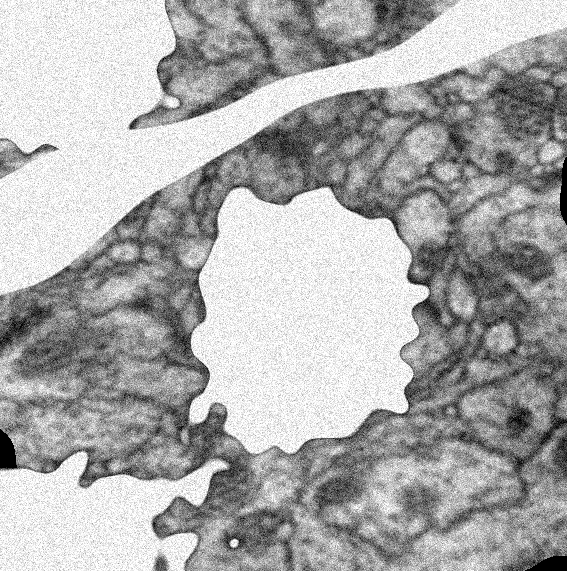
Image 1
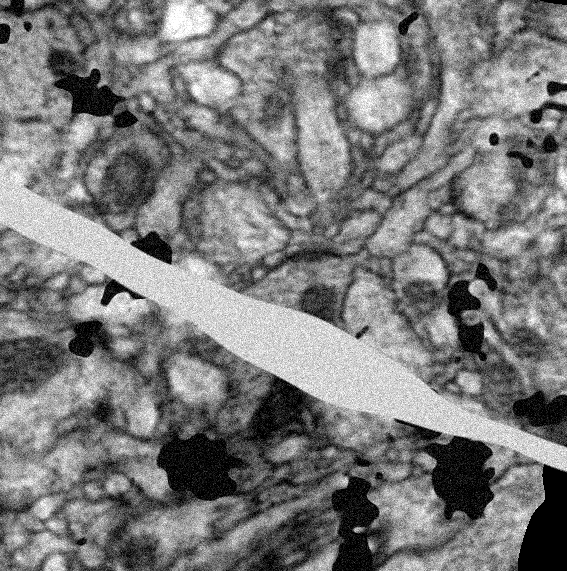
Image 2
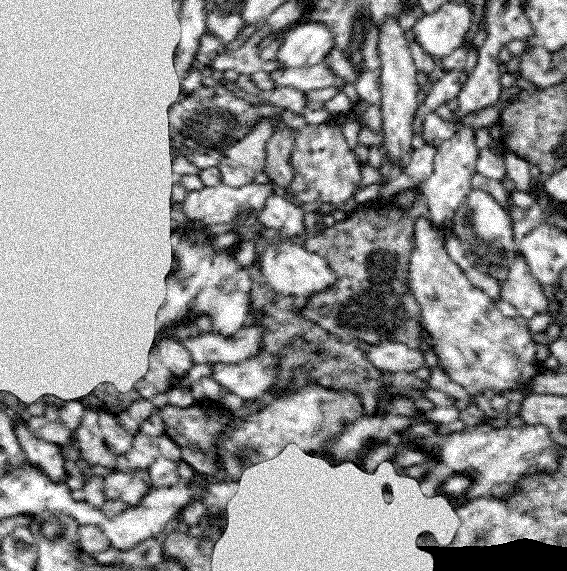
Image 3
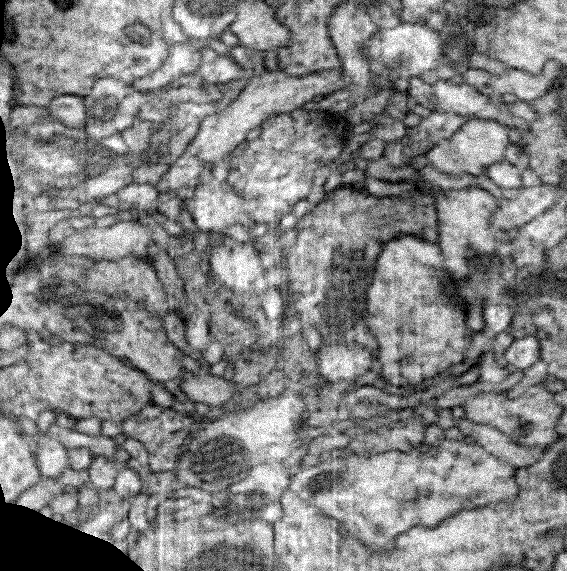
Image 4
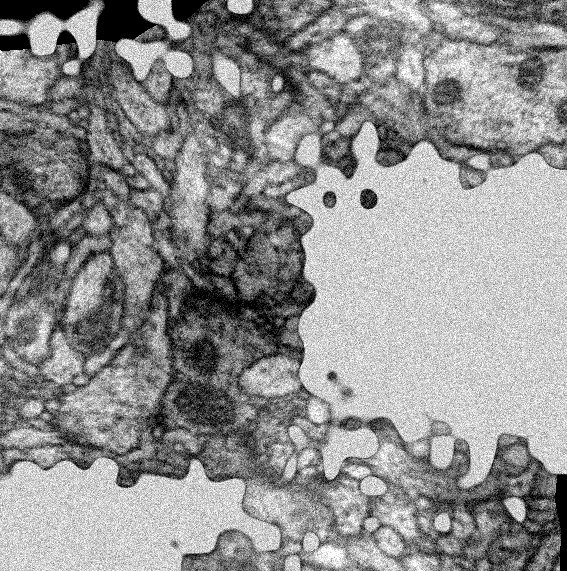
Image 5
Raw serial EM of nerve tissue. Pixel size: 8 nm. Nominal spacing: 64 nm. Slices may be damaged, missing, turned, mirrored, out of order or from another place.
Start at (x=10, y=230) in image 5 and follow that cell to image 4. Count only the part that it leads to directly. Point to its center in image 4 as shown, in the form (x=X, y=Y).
(x=515, y=212)

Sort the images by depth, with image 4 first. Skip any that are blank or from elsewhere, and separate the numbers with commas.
4, 1, 2, 3, 5

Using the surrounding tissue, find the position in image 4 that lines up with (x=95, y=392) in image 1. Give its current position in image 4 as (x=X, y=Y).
(x=101, y=344)

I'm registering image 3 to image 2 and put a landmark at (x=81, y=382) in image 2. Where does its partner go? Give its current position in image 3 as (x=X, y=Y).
(x=177, y=289)

